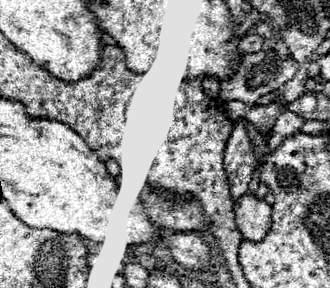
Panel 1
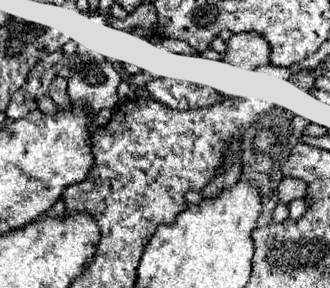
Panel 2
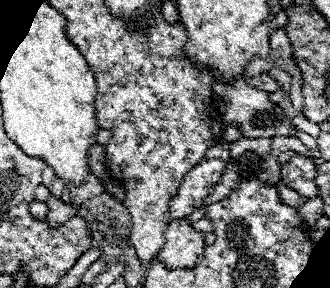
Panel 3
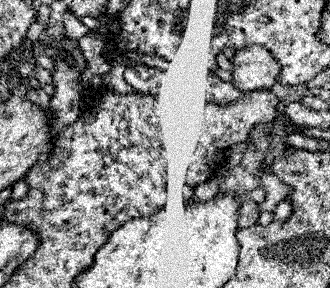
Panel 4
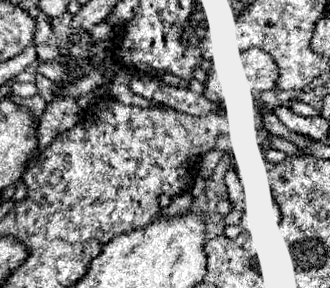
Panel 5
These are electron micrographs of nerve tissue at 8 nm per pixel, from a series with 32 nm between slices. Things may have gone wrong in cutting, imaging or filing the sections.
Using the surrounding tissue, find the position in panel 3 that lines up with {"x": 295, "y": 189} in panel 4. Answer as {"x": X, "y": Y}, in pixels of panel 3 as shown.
{"x": 54, "y": 224}

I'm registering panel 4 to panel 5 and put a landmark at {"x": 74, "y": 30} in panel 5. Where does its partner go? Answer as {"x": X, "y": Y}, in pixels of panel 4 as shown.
{"x": 67, "y": 21}

